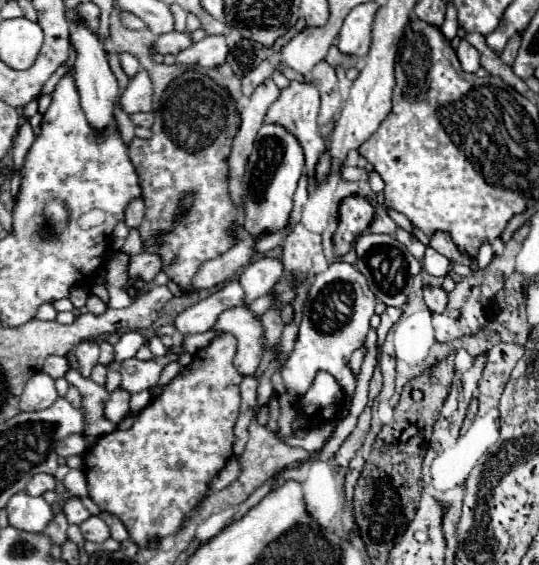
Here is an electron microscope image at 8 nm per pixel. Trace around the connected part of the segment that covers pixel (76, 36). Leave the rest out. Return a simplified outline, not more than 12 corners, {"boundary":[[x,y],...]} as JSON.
{"boundary":[[76,22],[74,80],[90,126],[112,122],[118,96],[106,50]]}

